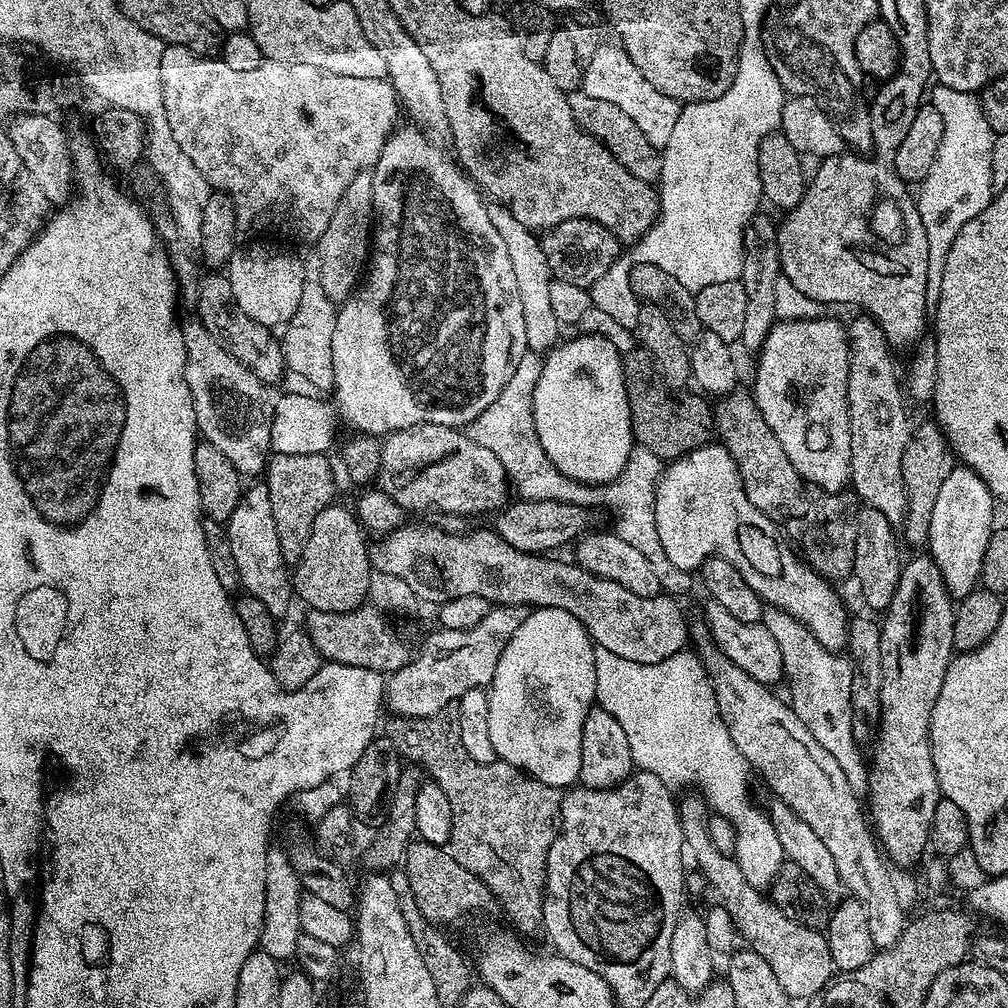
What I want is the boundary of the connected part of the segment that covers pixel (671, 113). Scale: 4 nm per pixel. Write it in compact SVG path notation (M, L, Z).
M601 43L600 48L594 50L594 58L590 58L584 64L583 91L593 98L614 102L624 113L630 114L650 143L664 145L670 138L670 133L674 131L674 122L678 122L680 117L681 101L654 90L654 86L650 86L650 82L642 78L642 70L638 70L638 66L630 62L624 49L615 43L612 44Z

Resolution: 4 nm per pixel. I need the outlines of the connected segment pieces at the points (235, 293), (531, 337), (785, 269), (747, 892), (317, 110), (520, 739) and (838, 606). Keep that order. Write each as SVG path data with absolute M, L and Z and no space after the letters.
M272 242L239 245L226 265L226 275L236 307L248 318L271 328L288 323L298 308L305 281L303 261Z
M493 203L488 209L490 222L494 222L494 230L502 234L502 242L506 242L506 254L510 254L510 266L514 266L514 279L518 281L518 294L522 298L522 318L526 318L526 345L537 354L547 353L556 347L561 339L561 322L550 304L550 285L553 274L544 253L544 245L531 229L522 226L501 204Z
M841 154L823 157L817 163L820 165L807 181L802 202L785 215L788 217L784 221L779 221L776 229L780 271L806 298L821 306L853 304L860 308L856 310L863 310L878 322L893 349L911 349L919 345L925 335L924 323L930 320L930 305L926 302L926 226L922 226L913 193L912 196L908 193L909 185L901 180L891 163L887 159L868 159L872 158Z
M699 795L696 796L688 796L684 801L681 799L678 804L685 849L704 871L705 882L712 887L715 899L723 904L732 921L736 923L737 933L742 937L743 943L745 940L748 943L745 945L751 951L770 962L770 970L774 970L774 978L778 978L782 990L786 990L793 1002L811 1000L828 987L834 976L827 935L819 928L794 922L778 905L773 904L761 889L746 882L746 874L742 874L735 855L722 854L722 850L718 850L718 846L710 842L708 802Z
M169 44L165 47L162 54L162 98L166 106L166 118L170 118L170 130L172 136L178 142L178 146L182 146L182 154L186 154L190 158L190 162L194 162L194 166L198 166L198 170L202 170L202 174L206 178L206 182L217 192L224 192L234 202L234 214L236 215L237 229L244 230L244 227L253 228L256 232L268 232L273 228L280 236L285 236L288 240L301 240L304 244L315 245L317 240L322 237L323 230L330 223L331 215L334 212L338 200L342 198L347 186L353 181L354 176L359 172L371 170L376 167L378 158L382 154L382 146L386 144L389 136L392 135L394 129L397 127L396 108L398 109L398 101L396 99L396 92L392 88L389 80L378 78L346 78L342 74L330 74L326 70L318 70L314 66L306 66L305 64L295 64L294 62L278 62L277 60L263 60L255 70L234 70L222 58L213 58L208 54L197 54L188 48L184 48L181 44Z
M533 608L529 611L522 626L518 626L518 630L514 630L514 638L510 638L510 642L506 642L506 650L502 650L502 658L498 658L498 670L494 670L494 678L487 689L490 739L491 745L496 751L497 760L504 760L510 766L532 776L538 782L546 782L546 786L554 786L561 790L567 790L579 781L582 770L582 722L586 720L588 711L594 707L596 698L595 653L596 648L592 637L582 626L582 622L578 622L578 618L574 618L574 614L566 614L566 610L557 608Z
M719 442L703 444L688 455L673 460L667 465L665 472L659 473L656 482L656 497L650 502L654 510L654 522L658 530L658 538L662 542L662 550L666 550L666 558L678 566L678 570L695 573L701 564L712 556L721 556L746 578L746 586L754 590L754 594L764 601L765 605L780 608L786 614L798 618L822 642L822 646L840 650L848 643L850 613L831 583L819 572L815 572L811 563L803 562L796 557L796 552L784 541L780 533L781 525L768 517L750 498L746 498L744 483L740 477L738 466L727 448Z

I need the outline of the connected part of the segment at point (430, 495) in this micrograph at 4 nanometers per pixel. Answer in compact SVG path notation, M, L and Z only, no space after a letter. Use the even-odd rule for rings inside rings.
M416 424L413 428L389 432L387 436L383 437L380 453L382 454L382 462L380 463L380 474L378 477L379 491L386 493L401 510L408 511L409 508L412 512L428 512L433 508L436 512L449 512L452 516L476 516L479 512L495 513L509 503L510 481L506 470L502 466L502 462L498 462L498 458L494 458L494 454L490 450L486 450L486 446L478 446L478 442L474 442L474 438L470 438L467 431L461 430L459 427L451 424Z

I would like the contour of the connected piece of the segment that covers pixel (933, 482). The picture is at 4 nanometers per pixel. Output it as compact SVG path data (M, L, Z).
M935 422L917 423L913 427L906 451L902 454L902 478L908 499L908 509L902 525L902 536L905 541L908 539L912 544L927 545L930 517L934 514L934 501L938 499L942 482L946 482L946 477L953 466L954 453L940 425Z

